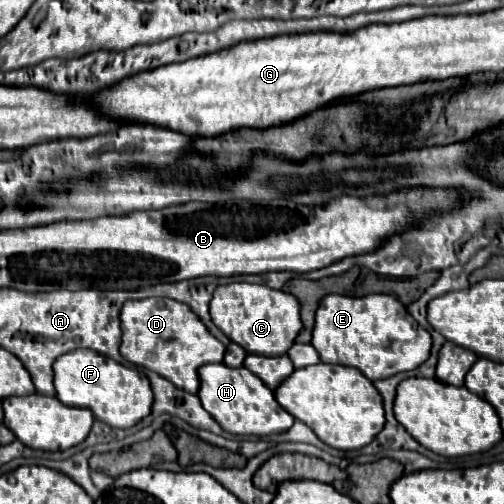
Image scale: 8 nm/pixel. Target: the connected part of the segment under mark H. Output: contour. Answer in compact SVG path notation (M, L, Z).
M206 364L200 368L200 392L204 410L230 434L238 436L270 436L288 430L294 416L288 414L274 398L272 390L260 382L248 368L228 368L226 364Z

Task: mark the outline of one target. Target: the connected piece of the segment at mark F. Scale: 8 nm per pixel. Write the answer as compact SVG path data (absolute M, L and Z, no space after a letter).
M78 348L78 350L72 350L68 354L62 354L58 358L58 362L54 364L54 386L56 386L56 396L60 398L60 402L64 402L66 406L84 406L88 410L94 412L94 416L112 426L112 428L132 428L136 426L142 418L150 416L152 412L152 388L150 388L150 382L148 378L136 370L136 368L128 368L128 366L122 366L98 352L92 352L92 350L86 350L86 348Z

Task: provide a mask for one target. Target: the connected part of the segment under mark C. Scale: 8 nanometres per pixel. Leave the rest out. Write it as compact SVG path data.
M232 282L218 286L210 302L212 322L236 344L240 344L248 354L280 356L294 344L298 332L302 330L300 302L292 294L282 290L272 290L264 284Z

